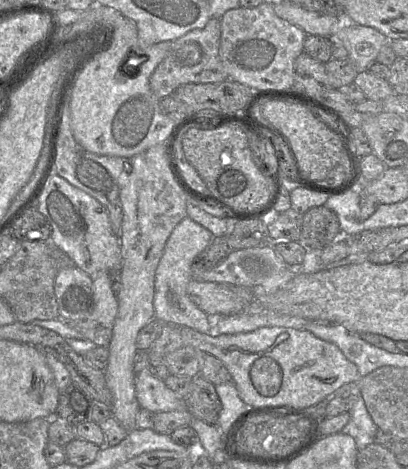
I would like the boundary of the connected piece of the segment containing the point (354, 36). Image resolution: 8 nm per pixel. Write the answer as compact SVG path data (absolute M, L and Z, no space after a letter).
M344 21L339 30L331 35L331 43L341 42L348 52L358 72L367 70L370 63L376 60L380 49L390 40L380 31L369 26Z

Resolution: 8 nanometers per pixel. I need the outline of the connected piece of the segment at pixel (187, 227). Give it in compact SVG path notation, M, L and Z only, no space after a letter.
M189 217L174 228L155 271L153 306L156 319L169 325L186 326L204 334L213 331L213 318L200 310L187 294L187 286L191 281L191 265L212 239L213 235L209 230Z

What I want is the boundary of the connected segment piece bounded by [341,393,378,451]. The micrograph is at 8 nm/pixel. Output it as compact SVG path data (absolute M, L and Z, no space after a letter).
M361 393L348 413L350 414L349 422L341 432L353 437L356 448L360 451L375 442L378 427L368 413Z

